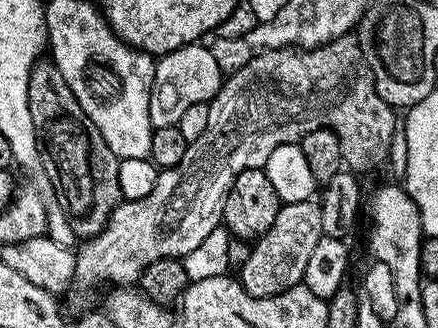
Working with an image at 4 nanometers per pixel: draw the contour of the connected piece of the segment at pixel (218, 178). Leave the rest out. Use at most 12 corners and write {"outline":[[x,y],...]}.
{"outline":[[350,33],[263,51],[148,197],[119,203],[74,283],[126,289],[222,223],[244,169],[313,130],[354,173],[395,108]]}

